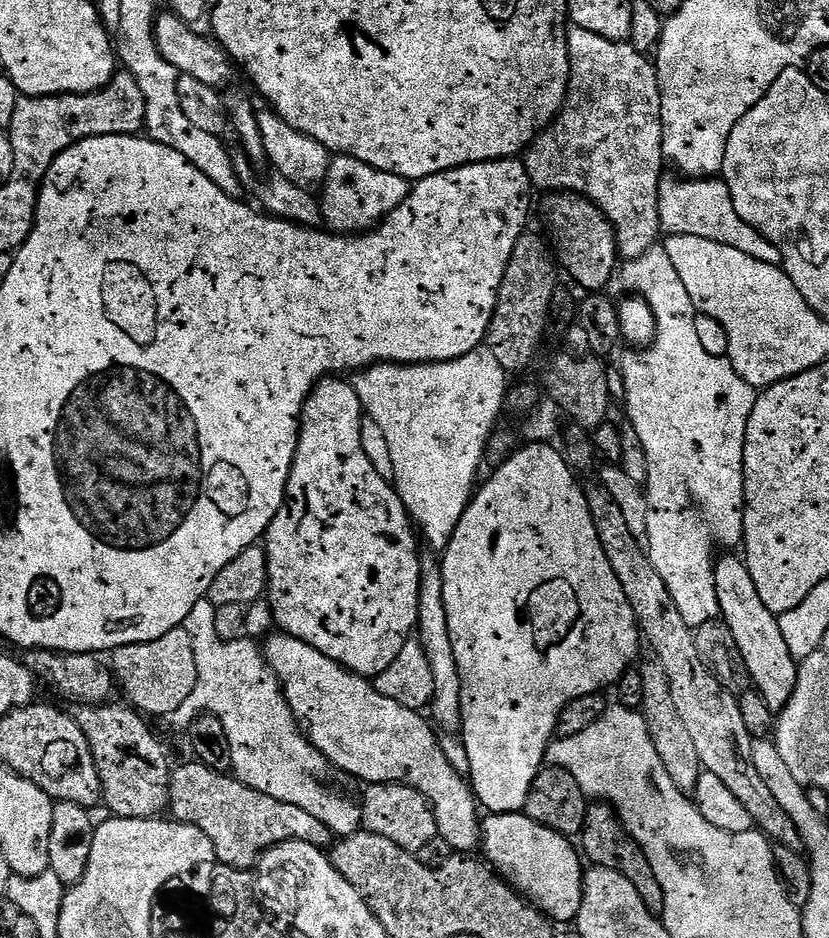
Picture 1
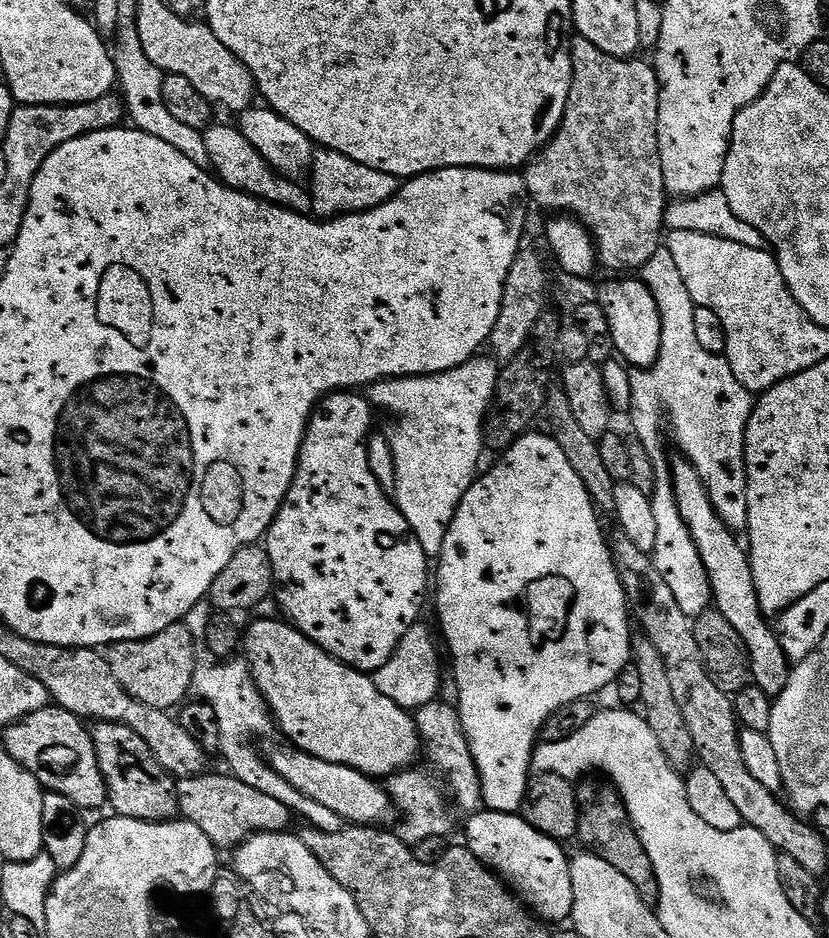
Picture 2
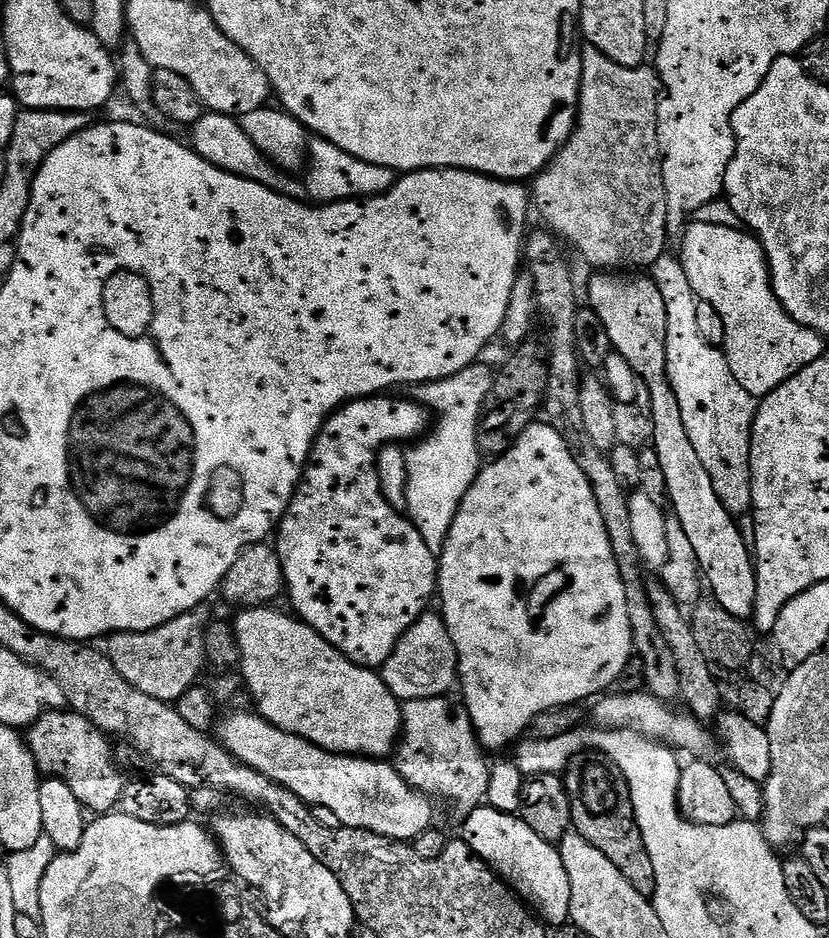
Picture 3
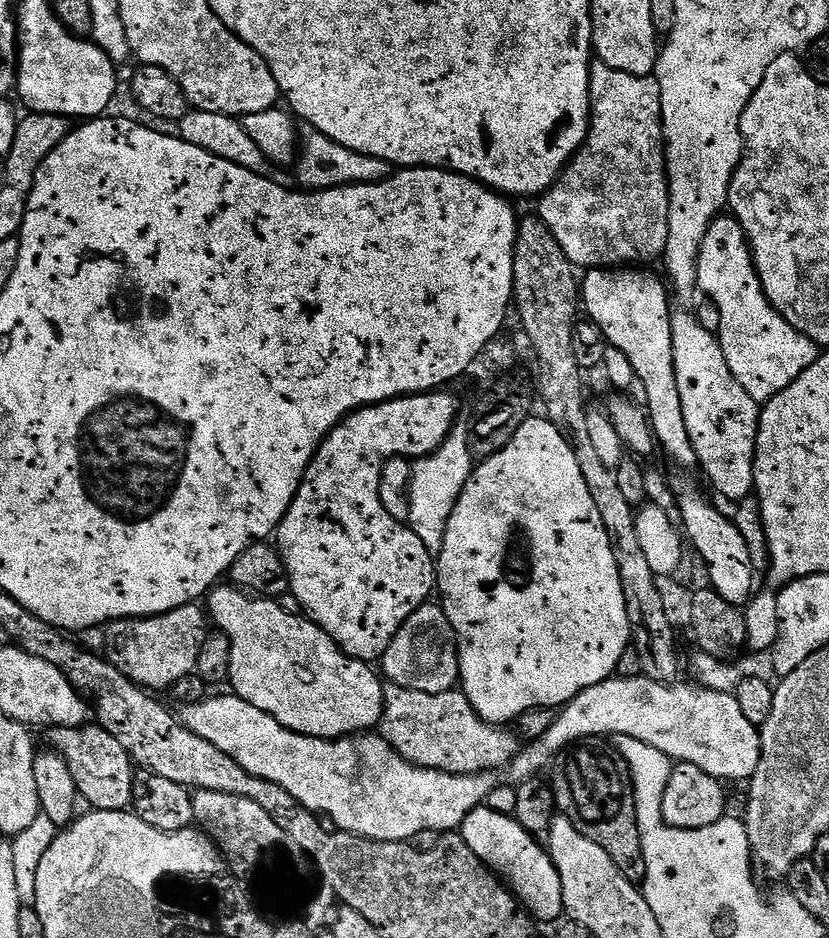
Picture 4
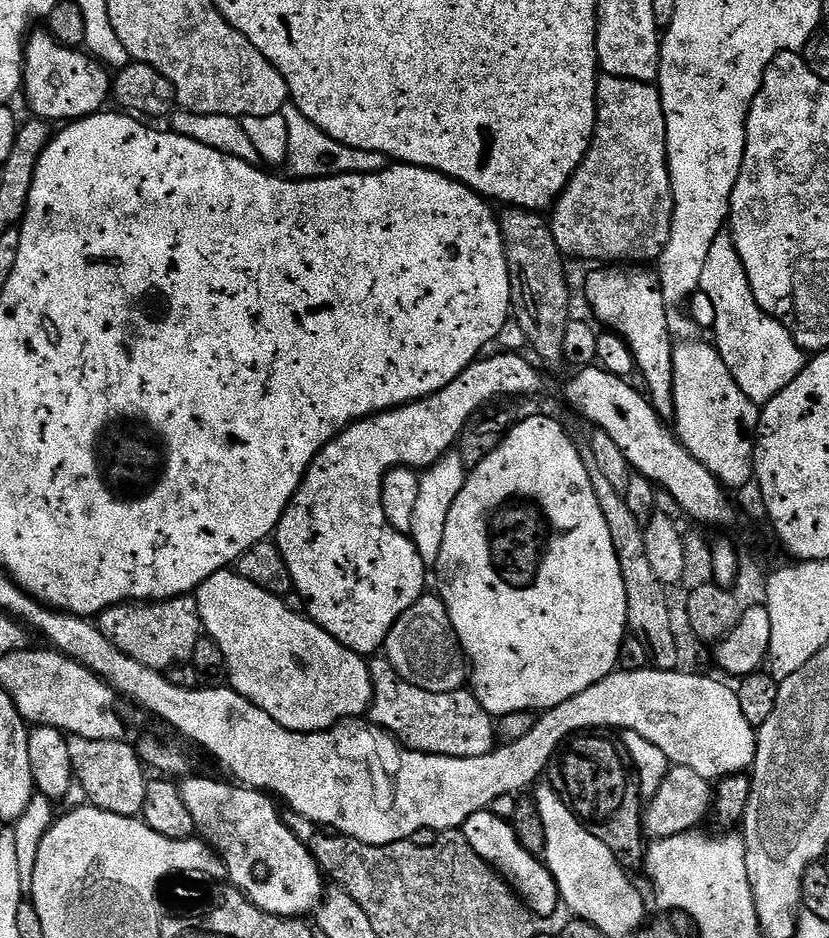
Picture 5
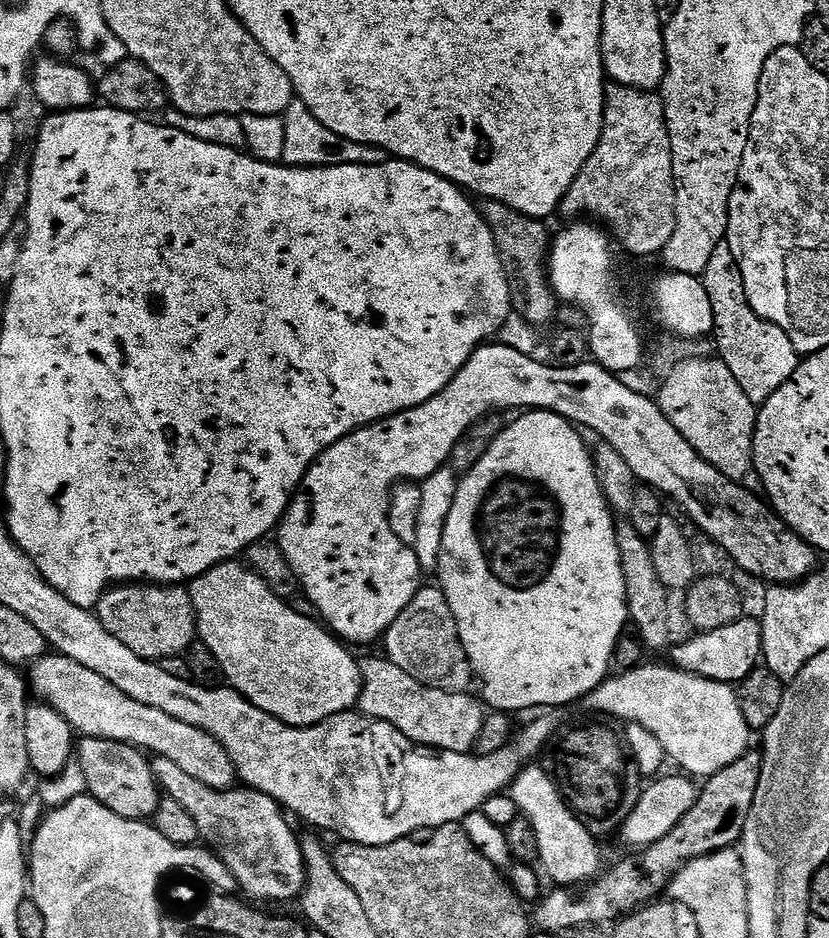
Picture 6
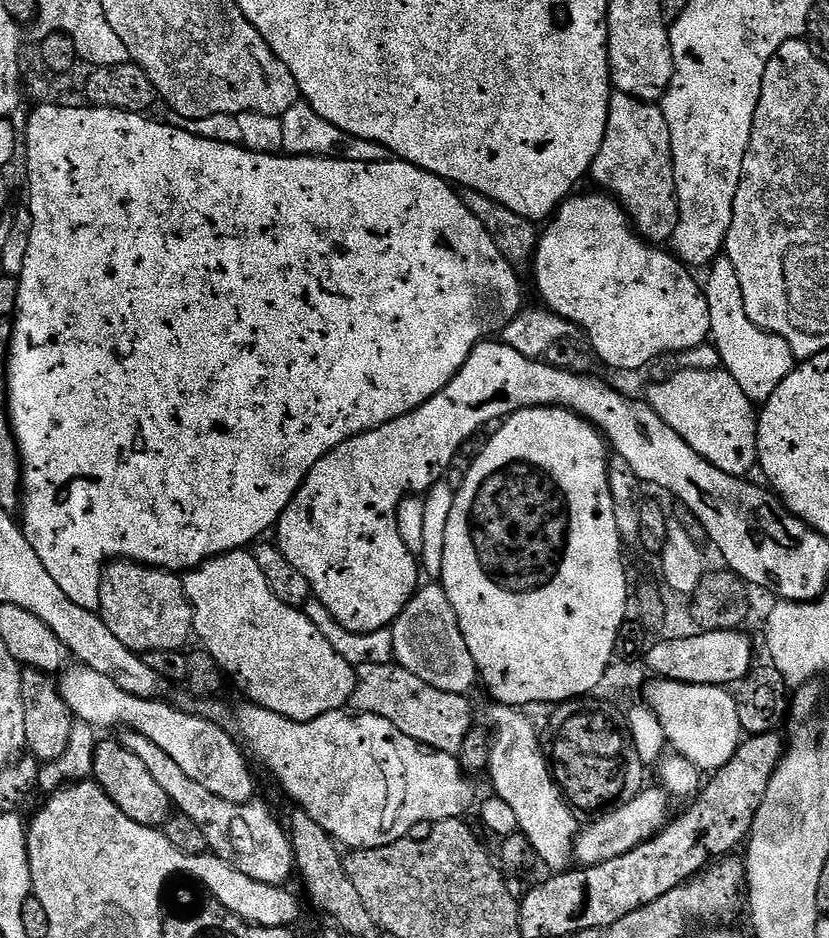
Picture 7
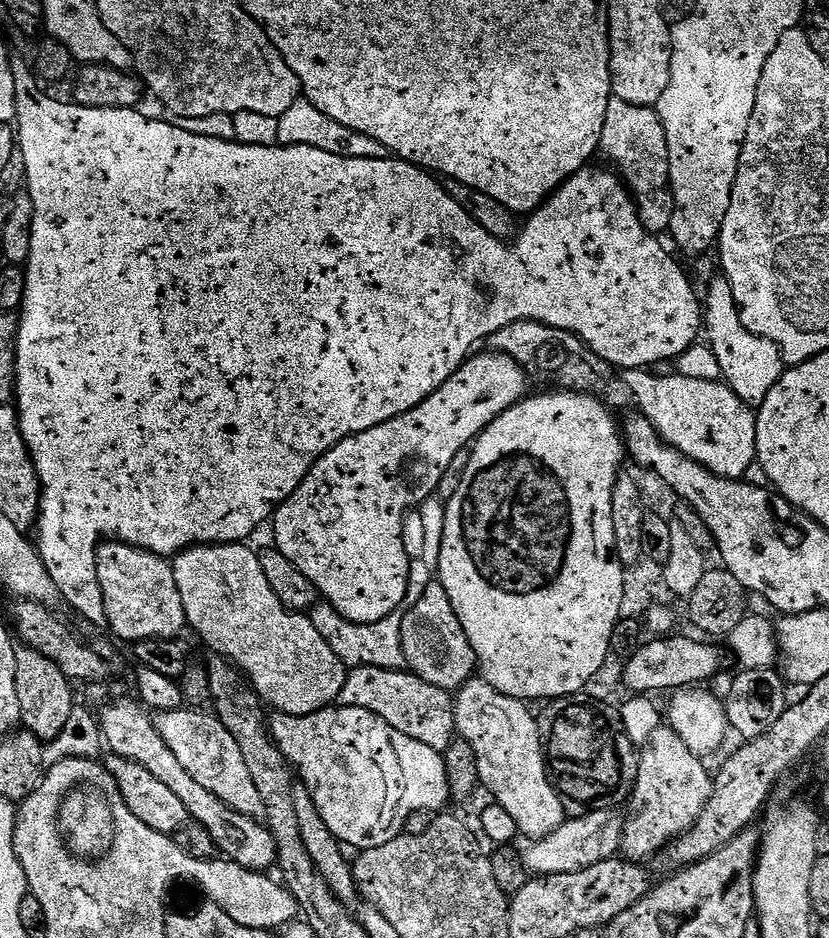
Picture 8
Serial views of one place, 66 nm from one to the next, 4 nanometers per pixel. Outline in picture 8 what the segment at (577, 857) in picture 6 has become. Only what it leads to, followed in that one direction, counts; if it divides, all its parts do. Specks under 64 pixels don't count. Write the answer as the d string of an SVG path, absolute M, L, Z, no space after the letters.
M473 678L459 688L454 696L456 710L456 731L459 739L467 742L478 758L478 774L483 791L492 795L491 799L514 818L517 833L529 836L529 841L545 840L552 832L561 828L566 819L565 801L556 790L551 776L548 775L548 762L544 758L544 744L540 740L540 726L537 717L527 703L515 700L490 686L482 678Z

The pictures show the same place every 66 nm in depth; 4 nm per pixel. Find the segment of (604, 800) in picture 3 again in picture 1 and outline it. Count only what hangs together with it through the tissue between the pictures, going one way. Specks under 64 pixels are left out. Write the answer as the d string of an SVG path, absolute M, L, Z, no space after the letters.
M596 802L589 807L584 830L578 837L578 844L582 849L583 859L589 865L598 868L612 868L615 872L622 873L630 882L634 882L634 890L638 890L642 902L646 902L652 915L663 917L662 886L658 886L658 878L654 878L654 870L650 870L650 862L646 858L646 854L638 846L636 839L625 830L624 825L620 823L616 813L609 805Z

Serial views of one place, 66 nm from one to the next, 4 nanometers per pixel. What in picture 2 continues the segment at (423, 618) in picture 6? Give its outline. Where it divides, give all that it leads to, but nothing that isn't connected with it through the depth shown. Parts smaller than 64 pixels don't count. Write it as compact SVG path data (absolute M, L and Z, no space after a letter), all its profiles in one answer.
M417 622L414 626L410 626L410 630L406 630L406 638L398 642L398 650L390 654L390 662L386 662L386 666L375 672L374 679L378 690L382 690L382 694L386 694L390 702L415 710L433 703L439 697L436 695L439 694L440 683L444 680L444 672L440 669L442 648L438 643L437 633L433 632L424 625L424 622Z

